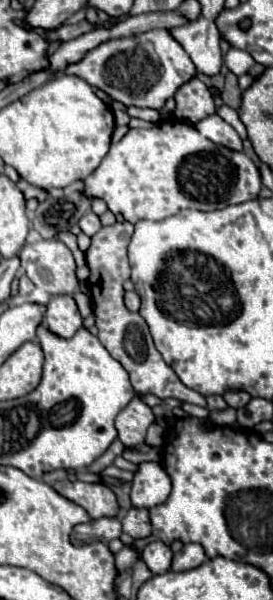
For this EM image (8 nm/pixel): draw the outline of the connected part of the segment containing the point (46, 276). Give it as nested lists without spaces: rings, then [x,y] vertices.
[[[40,240],[26,244],[20,250],[20,260],[26,276],[36,287],[46,290],[46,297],[32,297],[32,302],[46,305],[54,295],[74,294],[78,290],[74,256],[64,242]]]

